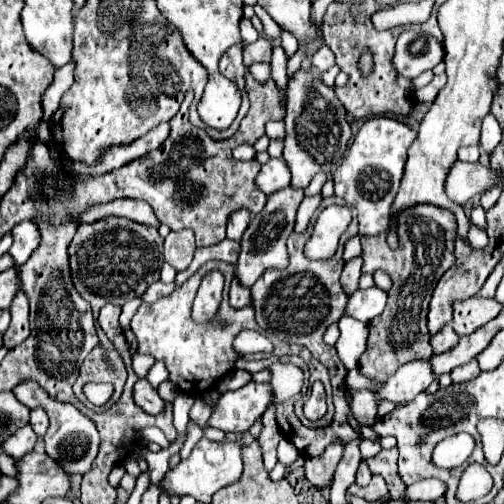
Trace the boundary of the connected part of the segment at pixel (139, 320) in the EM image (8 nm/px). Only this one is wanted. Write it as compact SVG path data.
M210 260L208 264L202 264L198 268L198 272L192 278L188 278L180 288L176 288L170 296L160 298L152 304L142 304L132 318L132 332L138 338L138 354L150 354L150 356L154 356L154 360L164 362L166 370L170 372L168 378L174 382L174 386L178 390L182 390L188 396L198 396L198 394L210 390L218 378L222 378L226 372L230 372L234 368L236 352L232 348L232 342L240 330L252 328L252 330L258 330L268 335L268 332L258 328L258 324L254 320L254 308L246 306L240 312L234 312L234 308L230 308L230 282L226 282L218 312L210 322L210 324L224 324L224 326L194 324L194 320L192 320L194 290L198 290L202 278L210 270L220 270L225 279L231 279L233 275L233 265Z

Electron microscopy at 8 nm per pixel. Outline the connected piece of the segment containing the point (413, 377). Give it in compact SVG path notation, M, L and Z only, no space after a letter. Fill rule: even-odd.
M430 362L404 364L396 374L392 374L380 388L378 398L394 404L406 404L424 392L436 376L430 372Z

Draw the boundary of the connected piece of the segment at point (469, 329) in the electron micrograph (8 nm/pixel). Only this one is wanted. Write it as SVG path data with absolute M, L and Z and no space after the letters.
M472 296L460 302L454 302L454 320L452 328L458 332L458 336L472 334L486 322L494 320L502 306L494 298L482 298L482 296Z

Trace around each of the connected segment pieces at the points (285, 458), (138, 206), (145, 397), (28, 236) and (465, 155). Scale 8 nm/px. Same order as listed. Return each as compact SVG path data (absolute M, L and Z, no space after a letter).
M282 438L282 442L278 444L278 460L286 466L290 466L292 462L296 462L300 458L300 452L294 448L294 444L290 444L290 440Z
M122 198L122 200L112 200L112 202L106 202L106 204L96 204L94 208L86 210L82 214L82 222L86 224L92 224L100 218L106 218L106 216L124 216L128 220L134 220L134 222L142 222L146 226L160 226L158 218L154 216L150 204L146 204L144 200L128 200L128 198Z
M140 378L140 380L136 382L136 386L134 386L134 402L136 402L144 412L148 412L148 414L152 414L152 416L164 412L164 408L166 408L166 400L162 400L162 398L158 396L156 388L152 388L150 382L144 380L144 378Z
M24 220L22 224L16 224L12 230L12 248L8 250L8 254L14 260L14 266L22 266L30 254L34 252L34 248L38 248L40 244L40 236L38 236L38 226L30 224L30 220Z
M478 144L460 148L460 150L458 150L458 160L464 160L464 162L478 162Z

